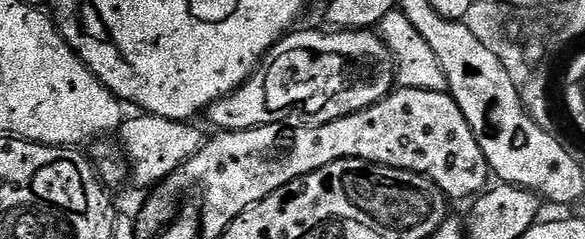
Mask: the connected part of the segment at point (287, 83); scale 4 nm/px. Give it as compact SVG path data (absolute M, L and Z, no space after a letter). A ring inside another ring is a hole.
M308 29L305 33L289 32L280 38L264 55L263 62L255 73L229 97L218 99L206 110L220 131L242 131L263 125L287 123L293 127L325 125L342 119L351 113L377 105L394 89L394 62L387 45L375 32L366 29L341 29L315 33Z

